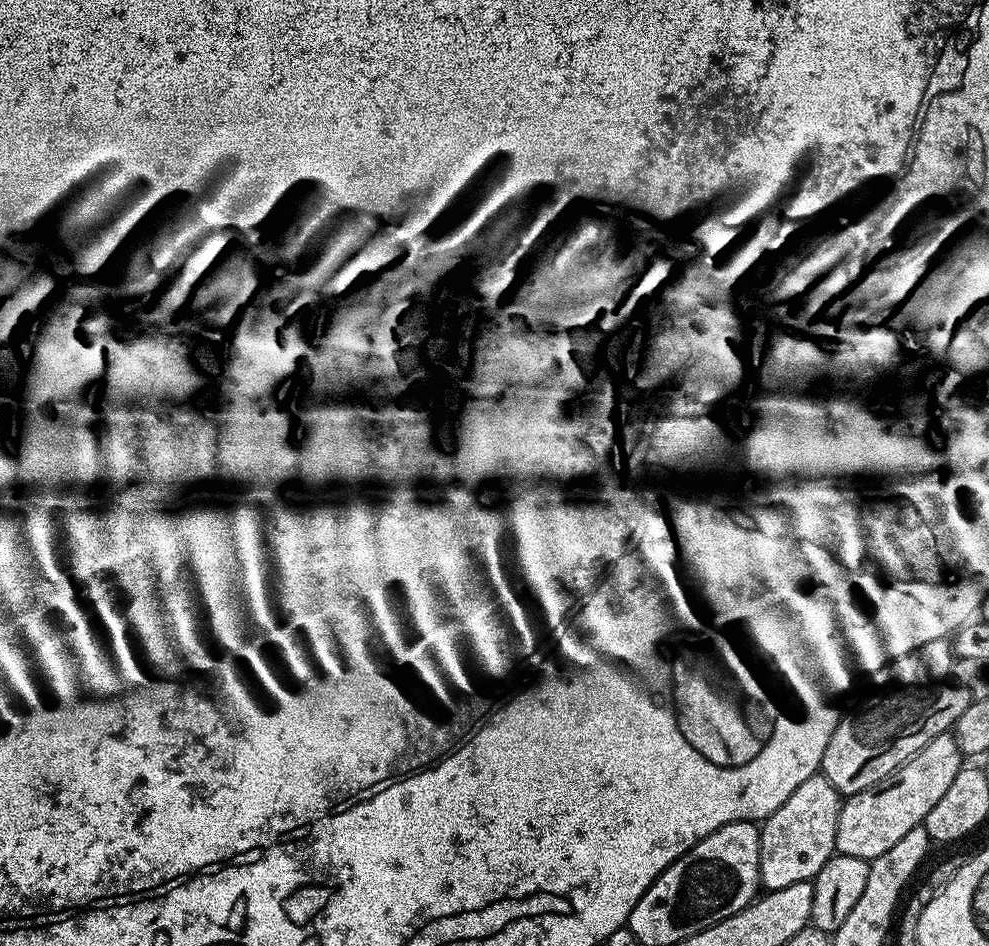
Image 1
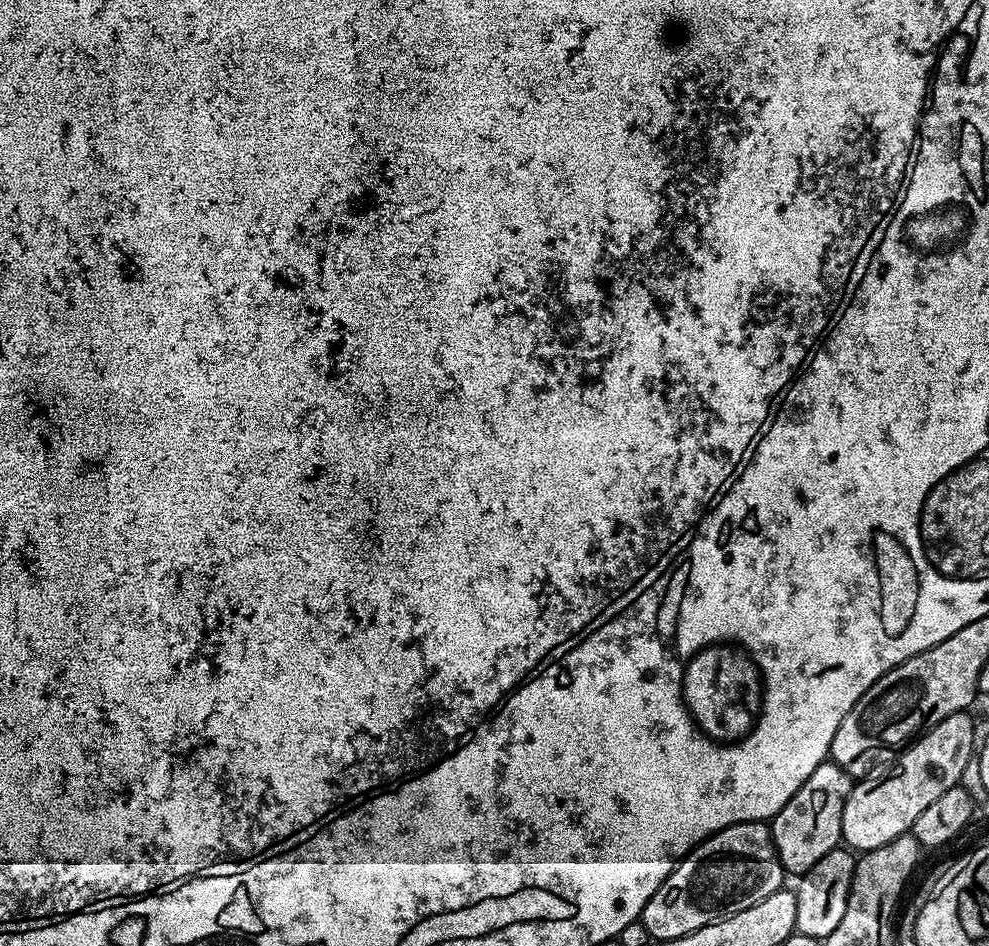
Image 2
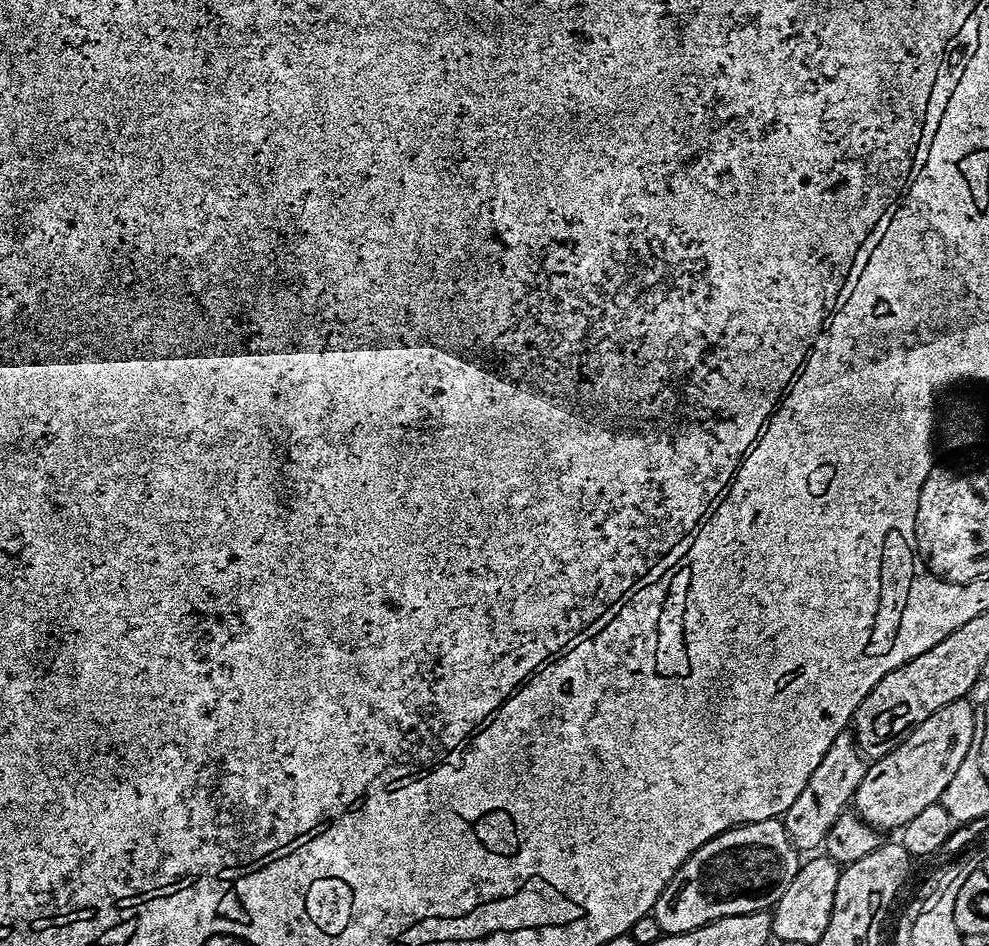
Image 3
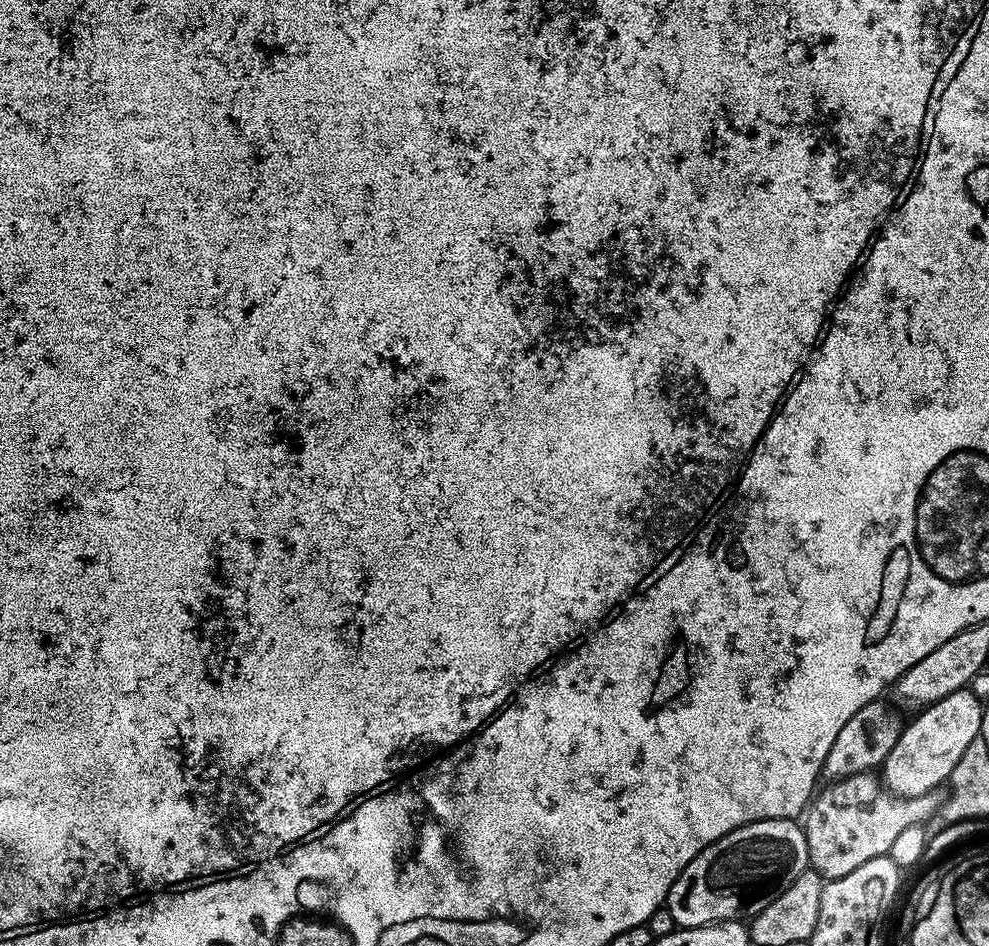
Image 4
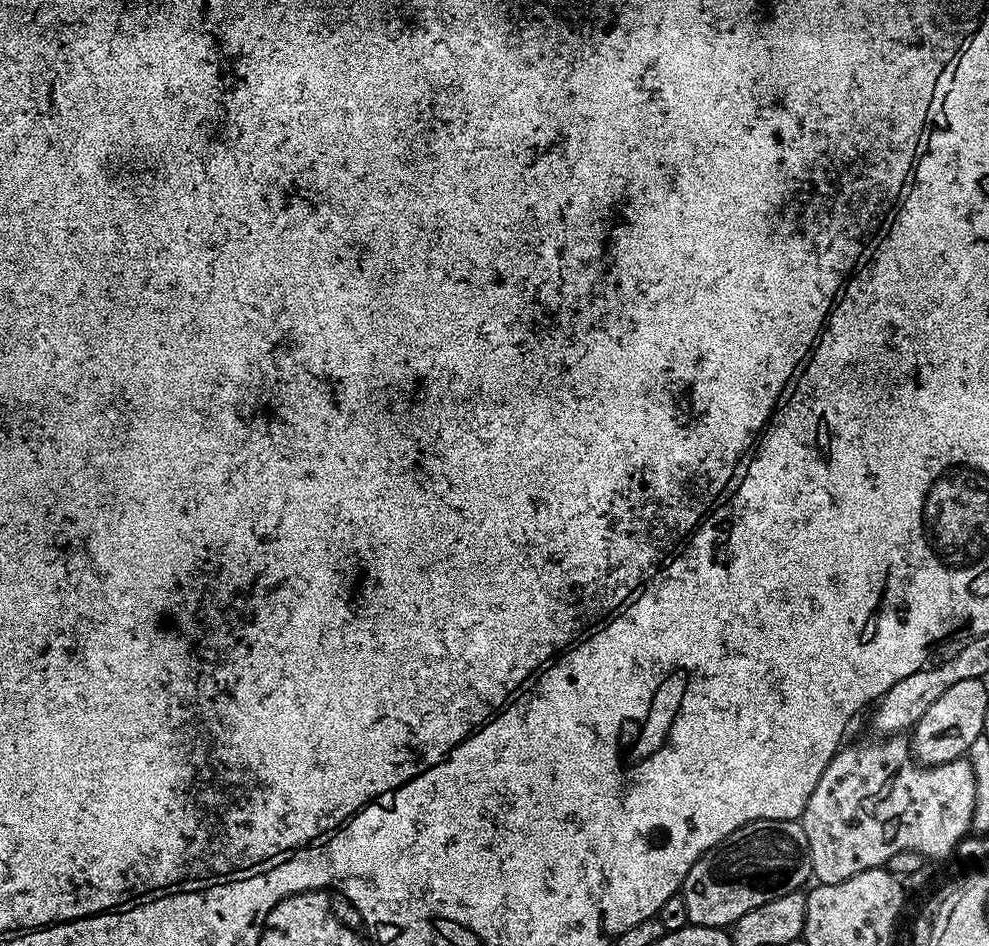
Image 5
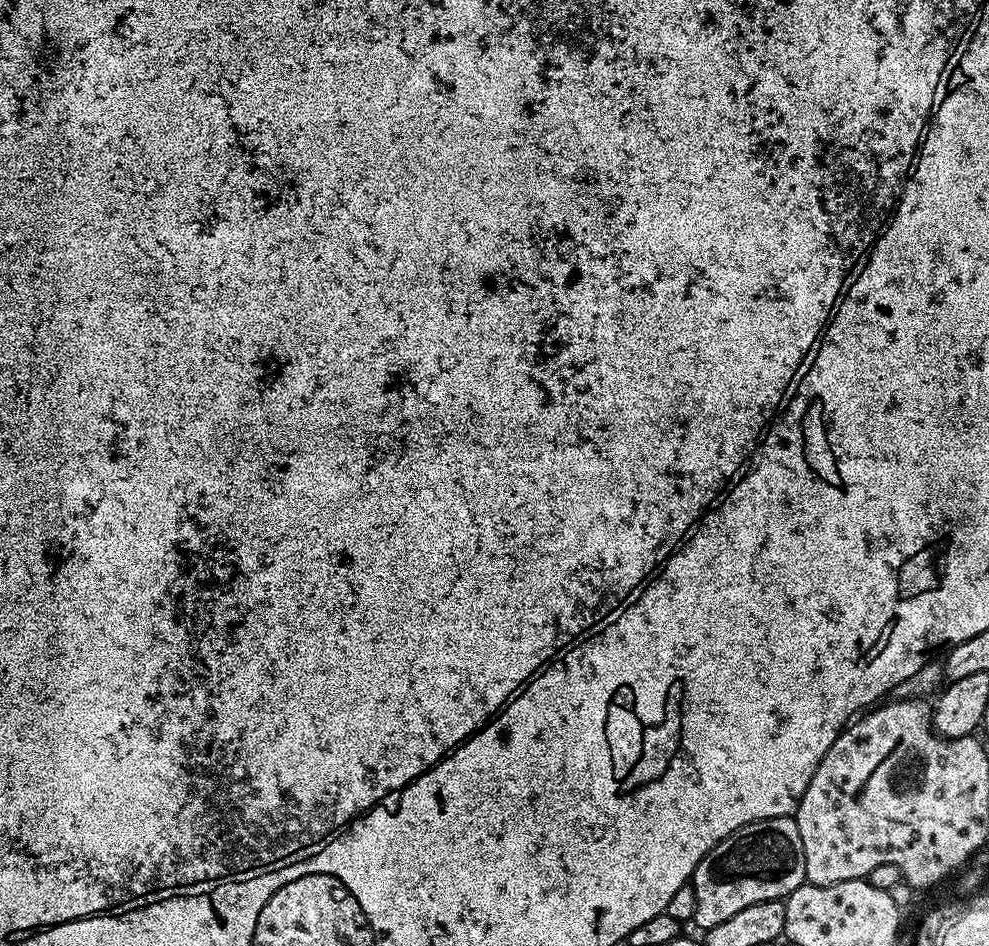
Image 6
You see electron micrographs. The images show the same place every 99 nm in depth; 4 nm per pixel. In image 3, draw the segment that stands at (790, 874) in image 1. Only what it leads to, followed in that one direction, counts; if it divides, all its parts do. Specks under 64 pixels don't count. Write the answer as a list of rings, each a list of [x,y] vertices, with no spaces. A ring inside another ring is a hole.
[[[848,730],[840,732],[838,738],[830,742],[830,750],[822,754],[822,762],[818,762],[814,774],[810,774],[806,786],[802,786],[802,794],[794,798],[794,806],[787,808],[782,817],[794,846],[801,853],[815,853],[828,839],[828,831],[836,819],[853,803],[867,769],[868,764],[856,743],[855,735]]]

